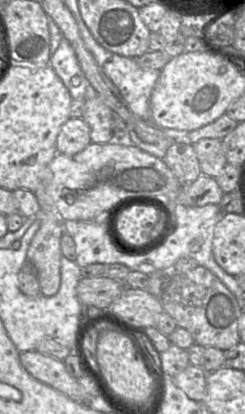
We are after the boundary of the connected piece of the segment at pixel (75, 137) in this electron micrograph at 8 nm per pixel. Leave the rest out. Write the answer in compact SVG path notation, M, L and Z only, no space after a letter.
M70 118L65 122L56 139L57 153L73 156L91 143L90 128L82 118Z

